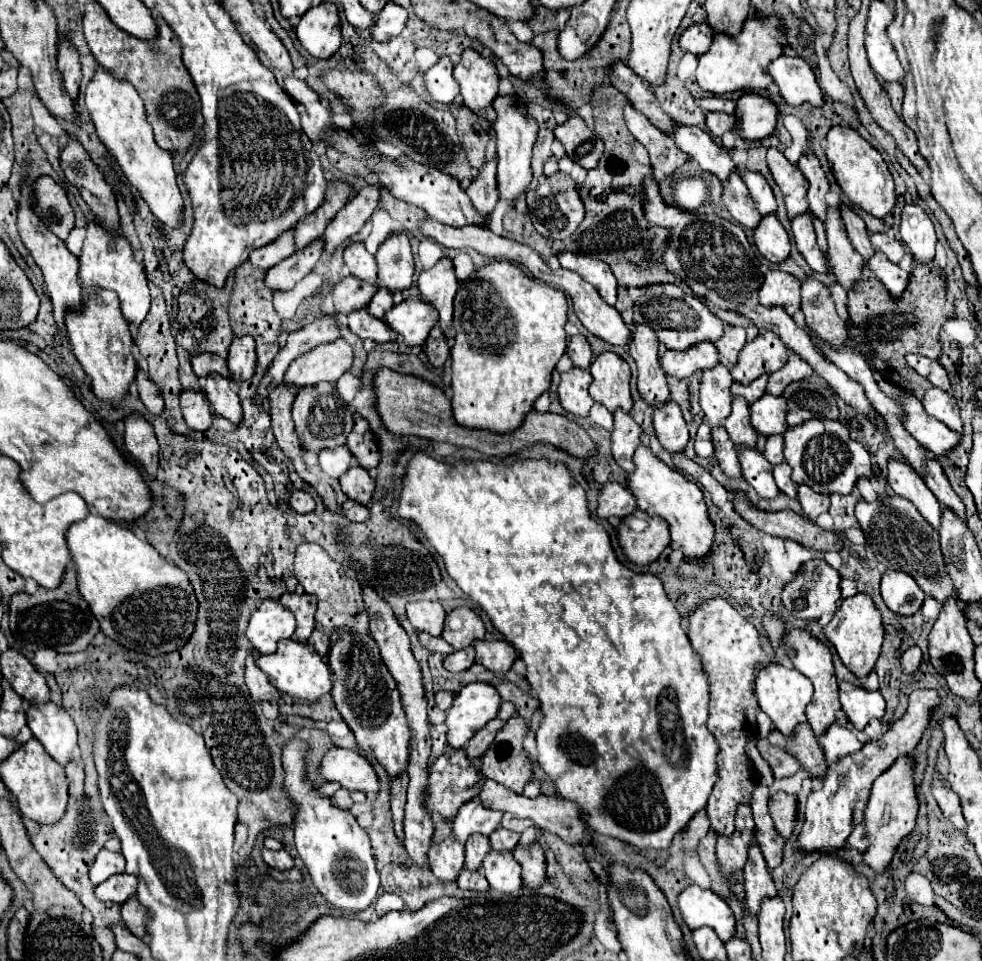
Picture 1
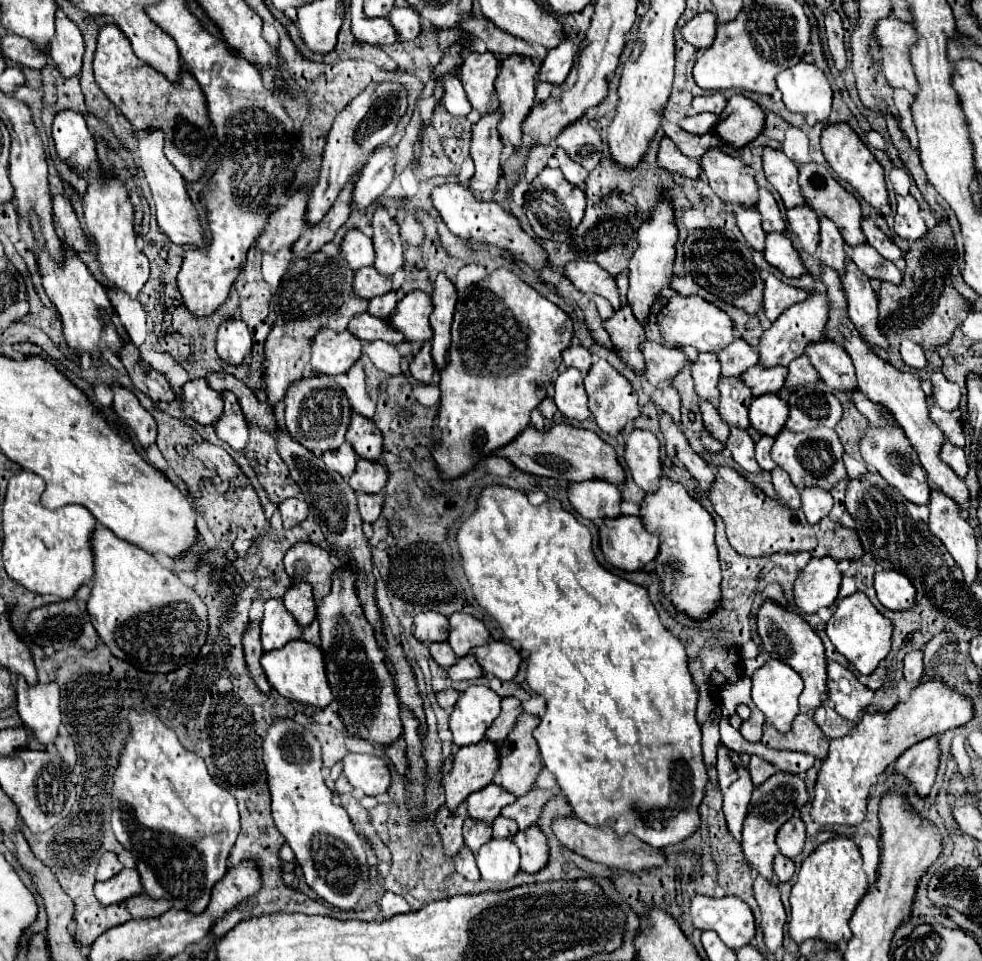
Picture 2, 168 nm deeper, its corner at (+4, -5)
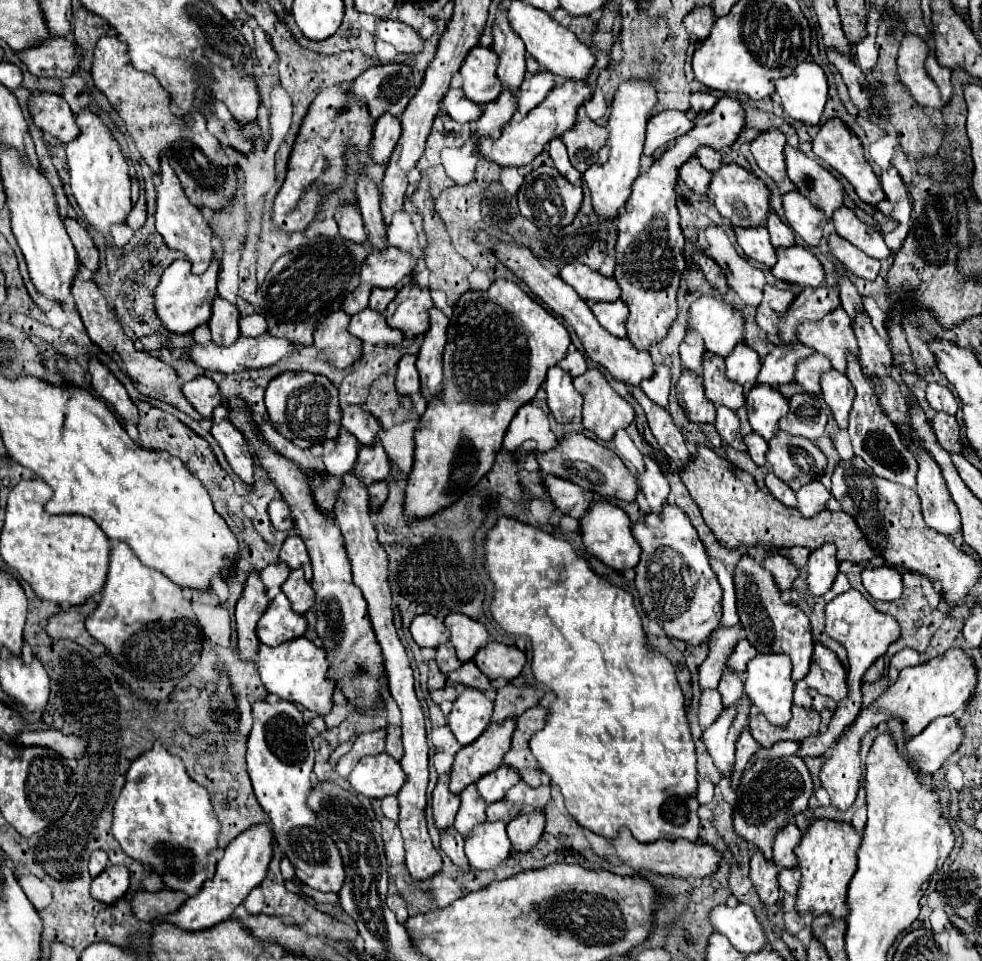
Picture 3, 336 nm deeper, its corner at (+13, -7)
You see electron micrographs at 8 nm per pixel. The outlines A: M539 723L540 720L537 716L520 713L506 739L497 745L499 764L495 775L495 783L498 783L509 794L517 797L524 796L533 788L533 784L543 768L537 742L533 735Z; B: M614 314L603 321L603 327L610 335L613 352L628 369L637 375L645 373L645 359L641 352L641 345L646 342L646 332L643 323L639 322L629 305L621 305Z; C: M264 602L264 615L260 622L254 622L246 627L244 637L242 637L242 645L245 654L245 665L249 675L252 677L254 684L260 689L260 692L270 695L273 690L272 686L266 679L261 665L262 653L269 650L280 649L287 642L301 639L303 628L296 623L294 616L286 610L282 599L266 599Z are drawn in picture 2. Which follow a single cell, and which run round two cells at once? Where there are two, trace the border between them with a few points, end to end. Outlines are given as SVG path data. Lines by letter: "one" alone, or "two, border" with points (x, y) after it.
A: one
B: one
C: two, border (260, 622), (260, 642), (263, 652)

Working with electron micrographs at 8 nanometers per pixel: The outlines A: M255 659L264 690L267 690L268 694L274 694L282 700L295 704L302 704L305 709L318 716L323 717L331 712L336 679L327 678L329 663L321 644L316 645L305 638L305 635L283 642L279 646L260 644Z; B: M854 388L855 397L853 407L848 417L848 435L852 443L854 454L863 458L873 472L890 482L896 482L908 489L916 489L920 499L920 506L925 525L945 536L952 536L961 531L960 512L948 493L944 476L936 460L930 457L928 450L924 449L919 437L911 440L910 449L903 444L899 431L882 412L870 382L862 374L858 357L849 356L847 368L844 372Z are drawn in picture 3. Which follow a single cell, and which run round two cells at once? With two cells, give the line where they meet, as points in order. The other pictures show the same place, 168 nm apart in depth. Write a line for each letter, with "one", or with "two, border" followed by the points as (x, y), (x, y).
A: one
B: two, border (910, 449), (917, 462), (916, 488)

